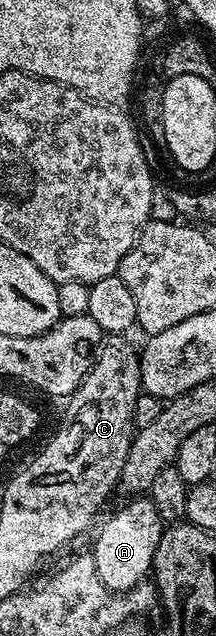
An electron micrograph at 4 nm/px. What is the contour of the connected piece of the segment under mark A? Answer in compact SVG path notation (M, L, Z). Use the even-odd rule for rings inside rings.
M132 496L100 526L96 547L90 550L98 576L106 588L123 592L134 588L149 577L156 561L156 546L160 543L162 521L148 496Z

